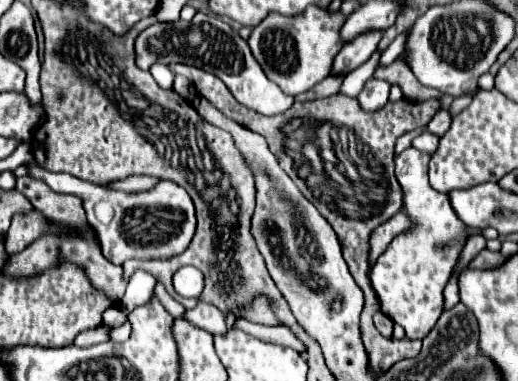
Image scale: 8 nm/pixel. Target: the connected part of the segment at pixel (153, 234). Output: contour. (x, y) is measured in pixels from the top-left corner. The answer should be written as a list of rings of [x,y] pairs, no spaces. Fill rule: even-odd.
[[[34,161],[26,163],[30,175],[48,183],[56,193],[82,195],[88,223],[94,227],[102,253],[110,263],[122,265],[128,259],[154,259],[154,257],[174,257],[186,251],[196,229],[194,203],[184,187],[174,181],[162,181],[154,191],[144,191],[138,195],[126,195],[120,191],[106,191],[104,187],[92,185],[68,173],[52,173],[38,167]]]

